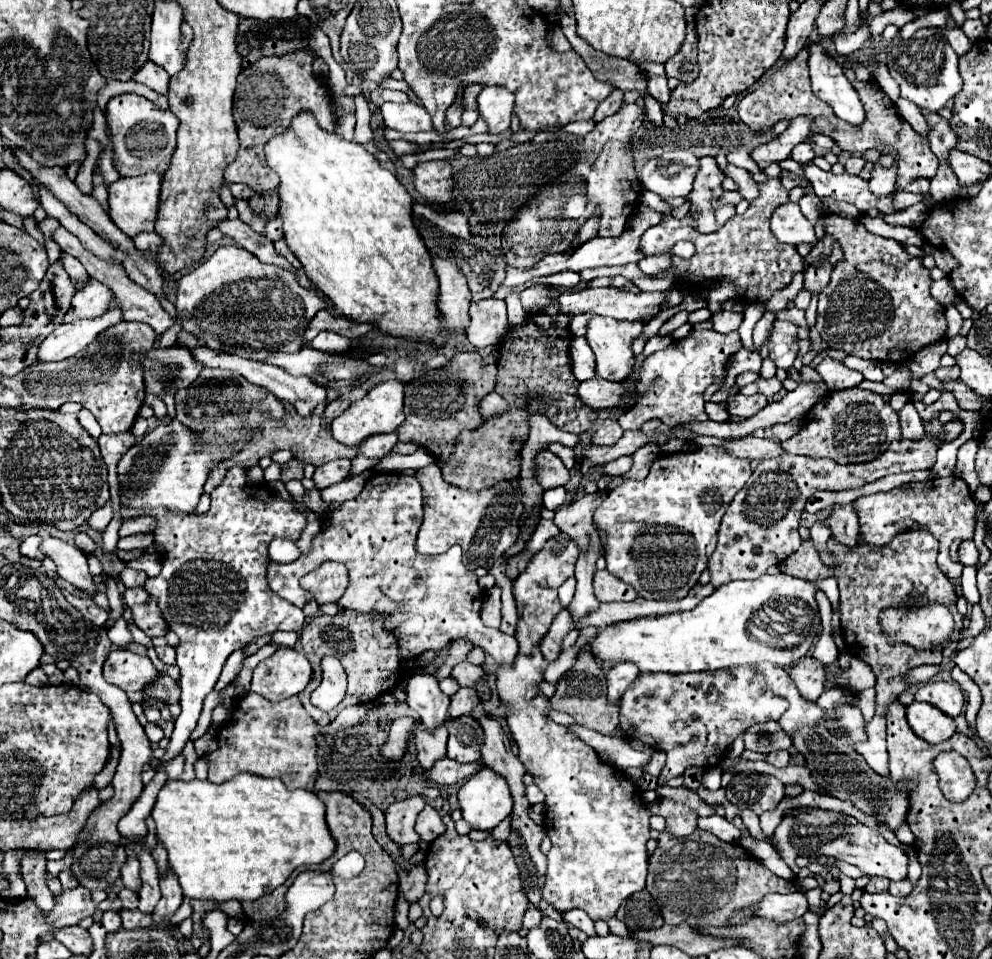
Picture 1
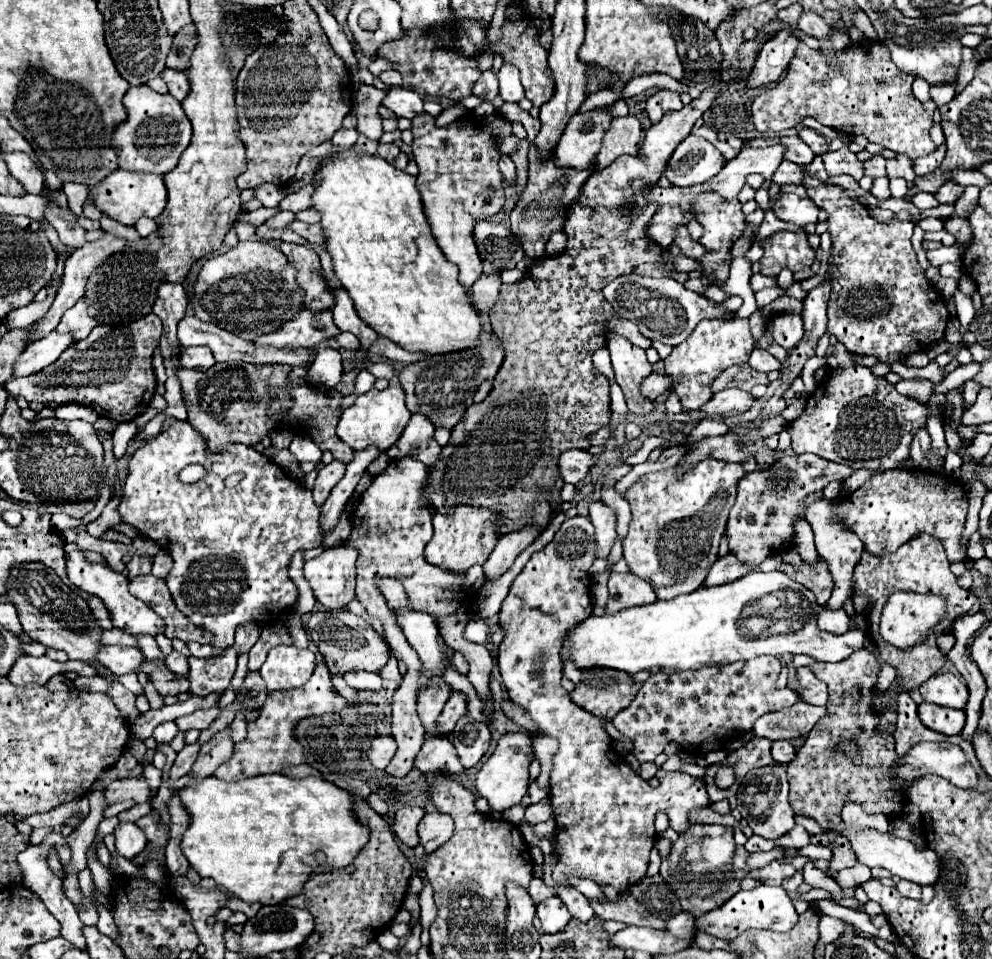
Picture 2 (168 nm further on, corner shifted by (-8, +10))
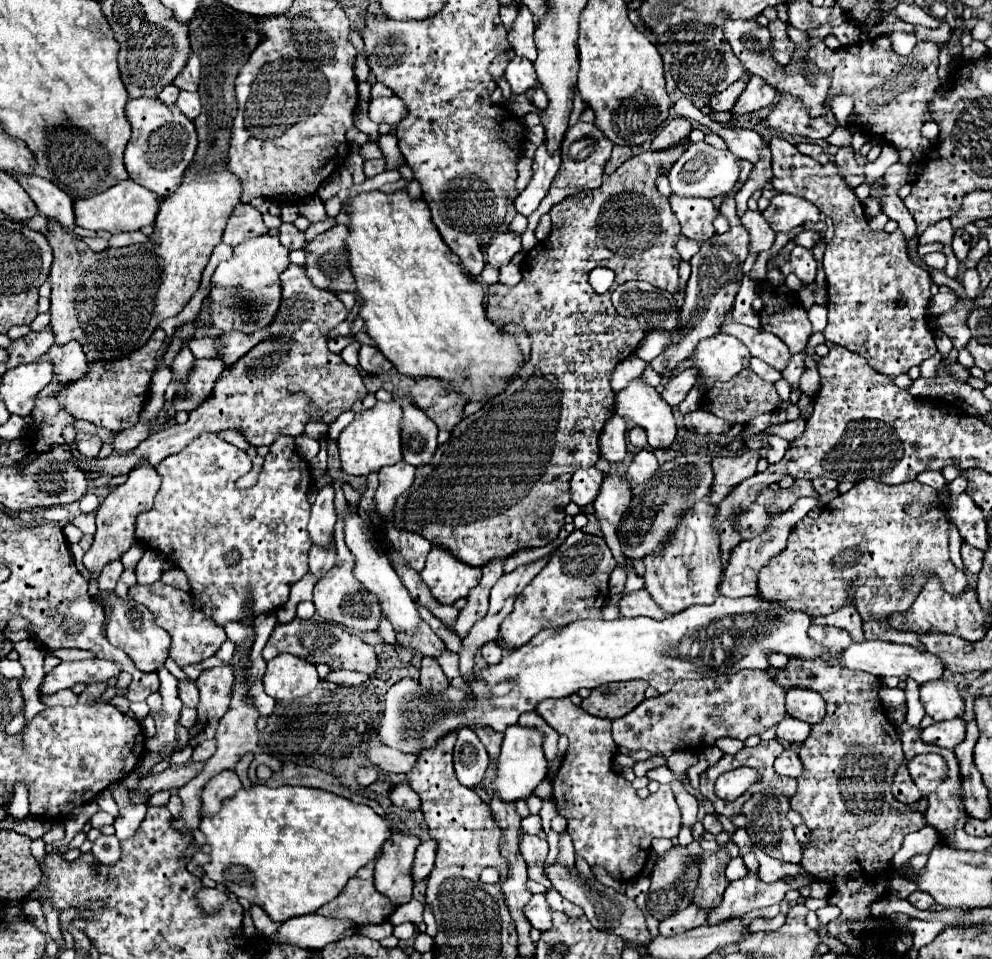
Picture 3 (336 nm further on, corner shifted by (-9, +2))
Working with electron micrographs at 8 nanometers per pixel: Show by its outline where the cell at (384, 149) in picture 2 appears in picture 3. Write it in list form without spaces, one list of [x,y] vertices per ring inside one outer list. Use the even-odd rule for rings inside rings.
[[[377,158],[377,160],[367,160],[365,162],[365,176],[371,178],[375,174],[381,174],[385,170],[385,158]]]

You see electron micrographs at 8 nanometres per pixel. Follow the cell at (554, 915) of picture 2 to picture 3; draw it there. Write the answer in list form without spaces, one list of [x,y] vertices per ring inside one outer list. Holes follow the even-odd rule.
[[[535,894],[529,900],[529,904],[525,908],[525,916],[531,922],[531,926],[537,928],[537,930],[549,930],[553,926],[551,908],[549,908],[549,904],[545,900],[545,894]]]

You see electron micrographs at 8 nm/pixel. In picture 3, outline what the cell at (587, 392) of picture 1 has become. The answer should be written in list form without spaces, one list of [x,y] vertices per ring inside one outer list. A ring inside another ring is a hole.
[[[685,370],[667,382],[667,386],[661,392],[661,398],[669,406],[677,406],[693,386],[695,386],[695,370]]]

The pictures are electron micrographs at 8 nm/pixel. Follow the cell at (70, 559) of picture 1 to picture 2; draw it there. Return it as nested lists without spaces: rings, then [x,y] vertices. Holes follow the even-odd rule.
[[[78,550],[78,552],[70,552],[68,554],[68,578],[70,578],[70,582],[74,586],[78,586],[80,590],[84,590],[84,592],[88,592],[92,596],[98,596],[104,602],[104,606],[110,612],[114,628],[120,628],[122,632],[132,634],[132,636],[142,636],[142,634],[158,636],[158,634],[164,632],[164,628],[166,628],[164,620],[148,604],[144,604],[142,600],[134,598],[128,592],[128,578],[124,574],[118,574],[118,572],[110,570],[104,564],[86,562],[84,560],[84,552]]]

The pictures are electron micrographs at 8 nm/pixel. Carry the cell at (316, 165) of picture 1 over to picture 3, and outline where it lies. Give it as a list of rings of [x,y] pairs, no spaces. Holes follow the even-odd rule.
[[[403,188],[395,190],[395,192],[389,192],[389,194],[381,192],[381,190],[371,190],[371,192],[361,192],[359,196],[349,198],[347,204],[343,206],[343,210],[349,216],[349,224],[347,224],[349,238],[345,240],[345,250],[347,250],[347,258],[349,258],[349,270],[353,274],[355,284],[357,284],[355,294],[357,294],[357,298],[361,298],[359,316],[365,322],[365,332],[375,340],[375,344],[383,352],[383,356],[387,360],[391,360],[401,374],[407,374],[407,376],[413,376],[413,378],[417,378],[417,376],[437,376],[437,378],[447,380],[449,386],[459,388],[467,396],[467,400],[485,400],[485,398],[495,396],[495,392],[501,392],[503,384],[507,384],[507,380],[513,378],[519,372],[519,362],[521,362],[519,346],[509,334],[503,334],[499,328],[495,328],[487,320],[487,314],[483,310],[483,288],[481,288],[481,284],[465,272],[458,256],[447,248],[447,244],[443,244],[435,224],[431,222],[431,214],[429,214],[429,208],[427,208],[425,200],[423,198],[411,198],[409,192],[403,190]]]

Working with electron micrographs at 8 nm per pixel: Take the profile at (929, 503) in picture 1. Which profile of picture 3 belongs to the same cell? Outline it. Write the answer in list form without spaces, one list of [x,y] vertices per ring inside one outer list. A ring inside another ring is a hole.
[[[875,480],[857,482],[855,488],[851,488],[847,494],[841,494],[833,502],[829,502],[817,518],[805,516],[797,524],[797,530],[789,536],[785,552],[781,552],[775,560],[767,564],[767,568],[759,572],[761,596],[769,600],[779,600],[785,608],[791,610],[803,610],[811,618],[827,616],[829,612],[835,612],[835,608],[839,608],[847,598],[851,598],[863,622],[869,622],[883,620],[893,612],[905,612],[919,594],[927,572],[937,574],[951,596],[963,594],[969,586],[969,578],[963,570],[957,570],[949,558],[951,522],[947,518],[947,510],[941,506],[933,506],[921,518],[911,518],[905,512],[905,504],[911,504],[915,500],[933,502],[937,500],[937,490],[917,480],[895,486]]]

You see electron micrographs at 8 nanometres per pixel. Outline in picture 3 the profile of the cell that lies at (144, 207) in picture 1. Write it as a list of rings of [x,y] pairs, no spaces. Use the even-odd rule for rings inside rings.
[[[121,180],[119,184],[111,186],[109,190],[101,192],[97,196],[75,200],[75,222],[79,226],[91,228],[91,230],[109,230],[111,234],[141,230],[143,226],[149,226],[155,222],[157,212],[159,212],[157,194],[139,186],[133,180]]]

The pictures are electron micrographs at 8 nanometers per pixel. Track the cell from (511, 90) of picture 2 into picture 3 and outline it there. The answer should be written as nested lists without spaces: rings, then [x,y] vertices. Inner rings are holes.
[[[513,58],[507,64],[505,78],[507,78],[507,82],[511,86],[511,92],[515,96],[527,92],[527,88],[535,86],[535,68],[533,68],[533,62],[529,62],[527,58]]]

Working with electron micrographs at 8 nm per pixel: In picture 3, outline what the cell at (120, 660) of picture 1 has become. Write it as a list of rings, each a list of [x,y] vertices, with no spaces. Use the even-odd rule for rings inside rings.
[[[77,660],[77,662],[61,662],[53,672],[49,672],[39,688],[41,694],[53,694],[63,688],[71,688],[77,682],[107,682],[111,678],[117,678],[121,672],[121,666],[113,660]]]

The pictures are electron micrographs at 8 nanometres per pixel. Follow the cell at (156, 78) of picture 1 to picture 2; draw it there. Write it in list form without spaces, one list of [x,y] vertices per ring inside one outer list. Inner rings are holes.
[[[166,68],[160,76],[166,80],[168,90],[170,90],[170,94],[172,94],[176,100],[186,98],[186,94],[190,92],[190,82],[188,82],[188,76],[186,76],[184,72],[178,72],[178,70],[170,70],[170,68]]]

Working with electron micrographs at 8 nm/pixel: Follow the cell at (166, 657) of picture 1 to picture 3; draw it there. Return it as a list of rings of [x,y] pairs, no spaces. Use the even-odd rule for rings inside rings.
[[[185,678],[185,680],[179,680],[179,698],[185,706],[197,706],[199,702],[199,690],[195,686],[195,680],[191,678]]]

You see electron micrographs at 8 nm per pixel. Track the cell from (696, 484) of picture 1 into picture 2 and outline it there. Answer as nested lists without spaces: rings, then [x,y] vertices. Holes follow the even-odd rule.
[[[712,458],[700,462],[694,468],[688,468],[684,478],[676,478],[674,470],[676,468],[644,474],[626,492],[626,500],[632,508],[632,522],[630,532],[624,540],[624,558],[630,570],[654,588],[660,600],[672,600],[680,594],[690,594],[702,588],[702,580],[718,558],[718,544],[726,530],[728,512],[736,500],[738,480],[746,474],[740,464],[720,462]]]

